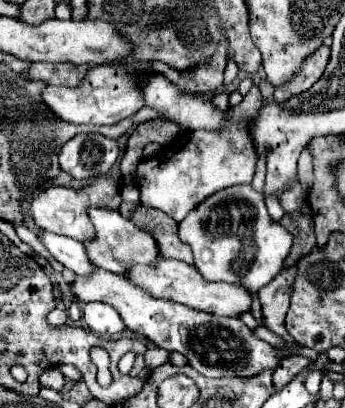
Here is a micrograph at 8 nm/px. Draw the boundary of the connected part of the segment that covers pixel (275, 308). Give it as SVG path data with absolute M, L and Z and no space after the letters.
M295 267L289 271L281 271L277 279L273 279L269 285L265 285L259 291L259 301L261 301L261 325L265 325L269 331L279 335L287 347L277 347L277 359L285 359L295 355L293 347L299 347L293 337L285 331L285 313L289 309L289 295L291 295L291 285L293 285L293 275Z

